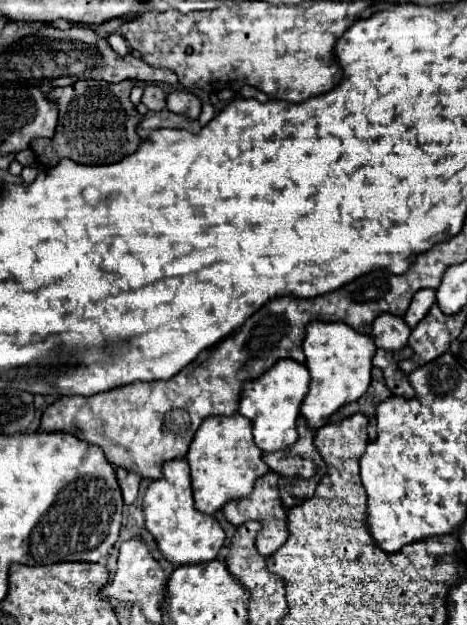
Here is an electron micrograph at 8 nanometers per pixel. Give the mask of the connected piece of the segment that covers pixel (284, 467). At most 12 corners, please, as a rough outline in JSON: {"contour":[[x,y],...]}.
{"contour":[[298,418],[298,442],[264,454],[284,506],[308,500],[324,470],[314,430]]}

